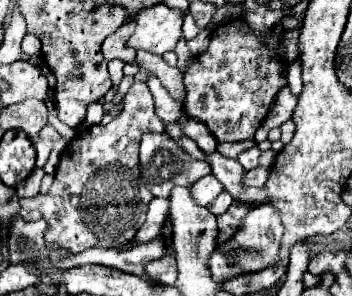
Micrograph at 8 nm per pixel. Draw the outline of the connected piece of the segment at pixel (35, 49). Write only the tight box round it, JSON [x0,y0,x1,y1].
[21,34,41,55]

